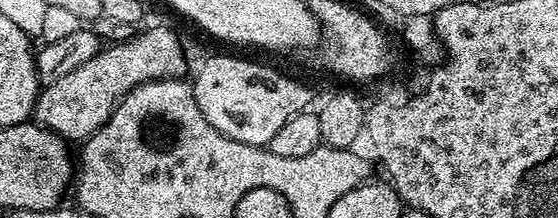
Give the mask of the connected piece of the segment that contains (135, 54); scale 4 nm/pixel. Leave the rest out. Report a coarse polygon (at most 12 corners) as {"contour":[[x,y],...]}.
{"contour":[[159,25],[42,86],[33,117],[82,143],[126,93],[182,78]]}

